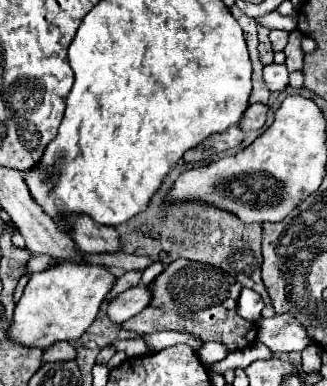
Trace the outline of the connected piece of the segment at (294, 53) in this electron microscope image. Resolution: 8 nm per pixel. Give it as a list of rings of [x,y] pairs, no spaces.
[[[292,31],[290,33],[290,41],[284,49],[286,53],[286,67],[288,71],[298,71],[302,69],[302,63],[304,63],[304,51],[300,49],[300,39],[302,39],[302,33],[300,31]]]

